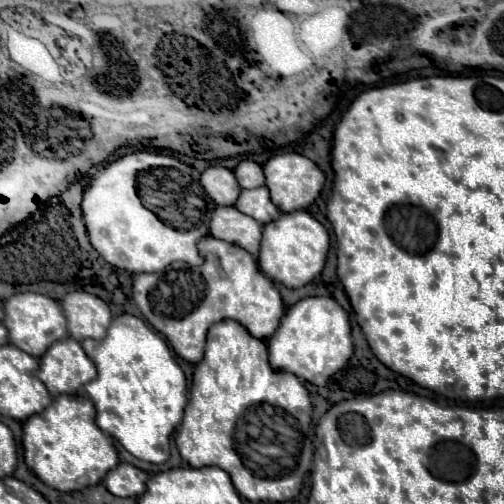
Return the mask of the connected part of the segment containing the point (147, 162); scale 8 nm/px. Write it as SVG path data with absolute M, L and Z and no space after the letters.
M132 152L106 164L92 175L82 200L82 214L90 244L108 264L130 274L160 272L176 260L200 266L204 260L198 254L196 242L208 234L208 198L198 180L200 172L182 164L174 156L158 152Z

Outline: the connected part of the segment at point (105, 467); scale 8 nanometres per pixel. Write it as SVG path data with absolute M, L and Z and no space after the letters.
M58 396L40 416L24 422L24 460L28 468L50 488L70 492L98 484L108 470L116 468L118 456L112 440L94 424L94 404L88 398Z

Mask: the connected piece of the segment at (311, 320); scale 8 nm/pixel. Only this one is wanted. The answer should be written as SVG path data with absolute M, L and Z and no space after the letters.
M310 296L294 304L266 344L270 354L268 362L276 368L276 372L292 372L314 386L326 386L354 354L348 314L334 298L326 296Z

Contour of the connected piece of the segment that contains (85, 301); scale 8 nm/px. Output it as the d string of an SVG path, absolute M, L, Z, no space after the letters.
M70 292L62 300L62 308L68 320L68 332L74 340L82 342L84 338L104 338L104 332L112 320L106 302L88 292Z

